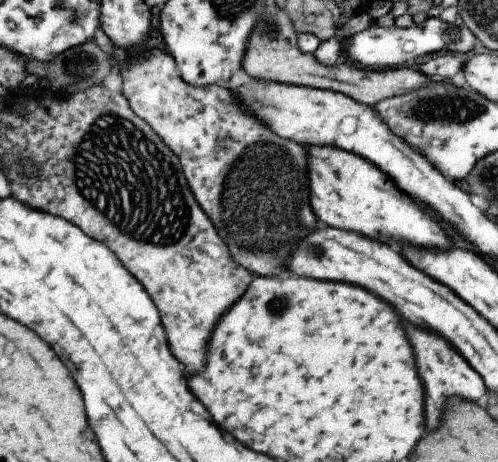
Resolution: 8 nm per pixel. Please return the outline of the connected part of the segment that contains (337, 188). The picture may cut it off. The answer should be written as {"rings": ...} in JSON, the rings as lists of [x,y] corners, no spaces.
{"rings":[[[306,146],[308,148],[308,168],[310,168],[310,204],[314,214],[318,216],[320,225],[336,226],[342,230],[360,230],[360,234],[368,238],[398,238],[398,242],[390,240],[388,246],[400,248],[400,242],[410,242],[420,248],[438,246],[438,248],[450,248],[452,240],[444,230],[440,230],[440,224],[434,222],[428,213],[421,209],[416,200],[408,194],[403,194],[400,188],[396,188],[390,180],[386,182],[386,174],[378,170],[376,166],[370,166],[360,156],[348,154],[344,150],[338,152],[338,148],[320,148],[320,146]]]}

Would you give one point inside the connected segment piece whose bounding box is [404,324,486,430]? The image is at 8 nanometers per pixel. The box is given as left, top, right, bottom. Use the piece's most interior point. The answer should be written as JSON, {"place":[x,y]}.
{"place":[444,373]}

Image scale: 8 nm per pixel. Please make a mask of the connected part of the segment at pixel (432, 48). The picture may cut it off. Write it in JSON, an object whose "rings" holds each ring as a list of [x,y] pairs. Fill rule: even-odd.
{"rings":[[[428,17],[421,24],[412,23],[411,26],[400,28],[375,27],[365,29],[350,38],[344,39],[345,52],[343,59],[361,62],[362,66],[373,71],[381,71],[383,68],[402,67],[406,62],[412,62],[420,56],[434,54],[434,52],[446,53],[470,53],[474,49],[473,32],[466,27],[457,26],[454,23],[443,22],[440,17]]]}

